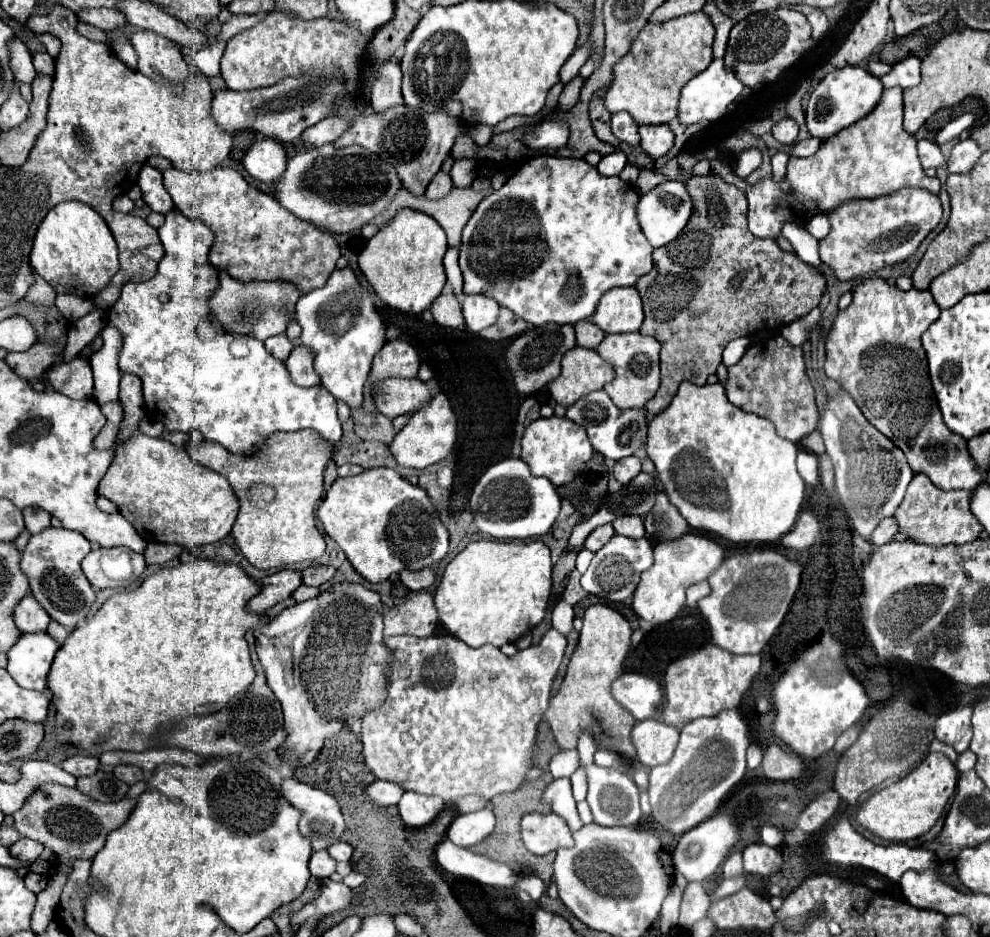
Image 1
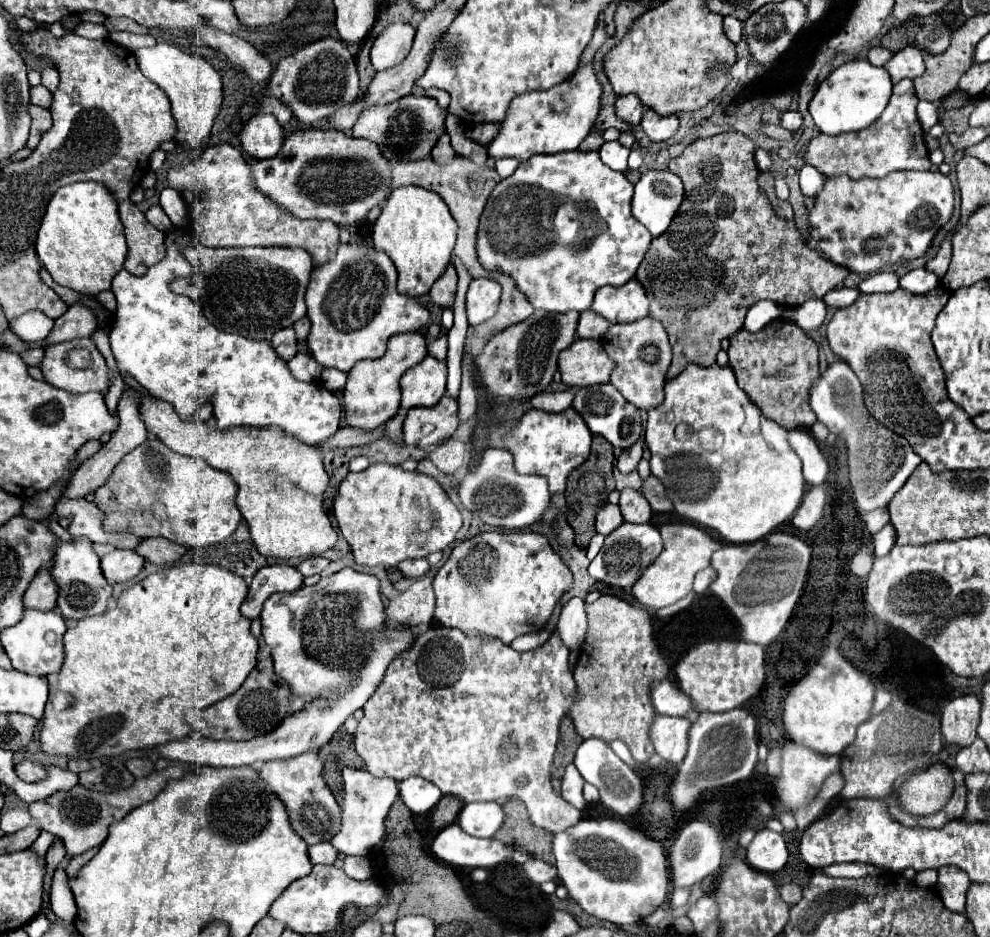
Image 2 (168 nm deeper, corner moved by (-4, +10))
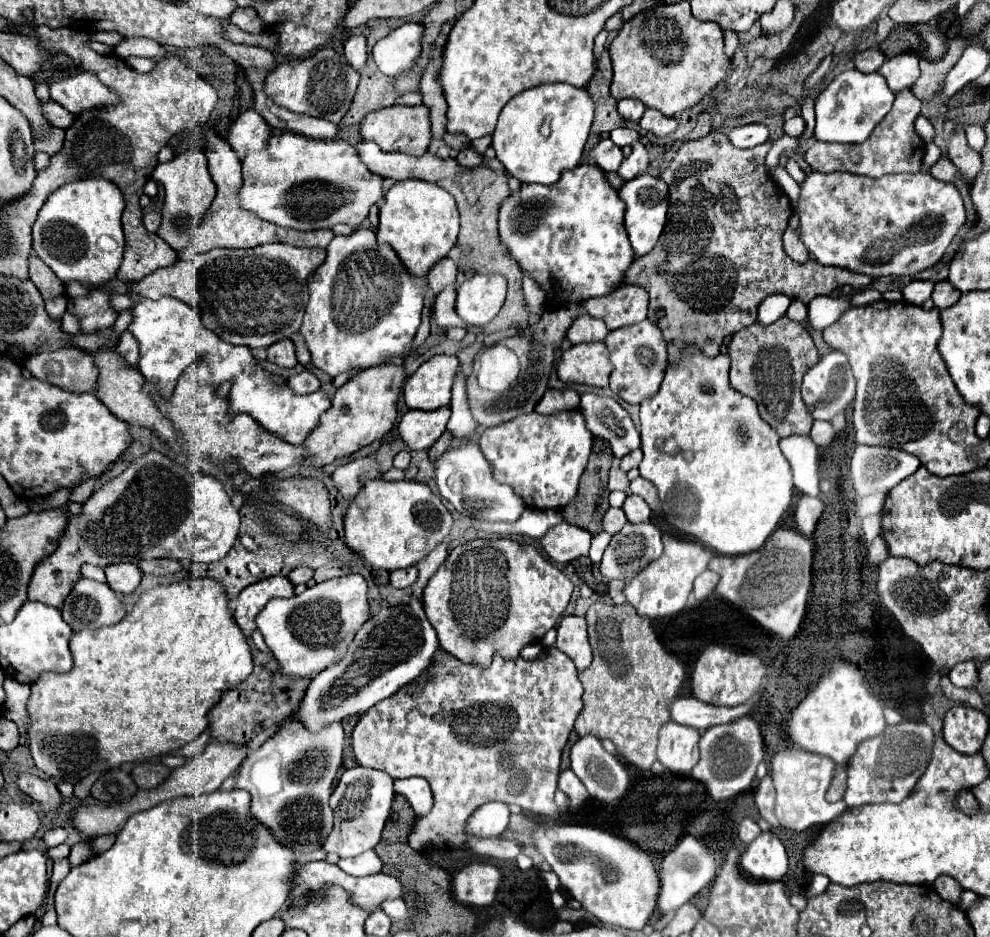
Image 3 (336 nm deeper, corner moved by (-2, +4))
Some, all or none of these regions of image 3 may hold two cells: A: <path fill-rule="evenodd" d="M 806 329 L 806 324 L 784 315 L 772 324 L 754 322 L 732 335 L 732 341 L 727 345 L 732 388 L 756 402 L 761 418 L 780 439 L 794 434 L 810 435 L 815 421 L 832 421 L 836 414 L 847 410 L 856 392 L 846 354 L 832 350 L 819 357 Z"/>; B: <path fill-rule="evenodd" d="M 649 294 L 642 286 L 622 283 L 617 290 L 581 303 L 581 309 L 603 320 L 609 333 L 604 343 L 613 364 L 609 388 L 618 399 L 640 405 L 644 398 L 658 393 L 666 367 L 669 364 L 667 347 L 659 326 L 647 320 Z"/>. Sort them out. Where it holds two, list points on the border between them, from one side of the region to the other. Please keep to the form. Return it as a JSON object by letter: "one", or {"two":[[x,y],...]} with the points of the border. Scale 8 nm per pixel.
{"A":{"two":[[819,357],[803,374],[800,385],[803,403],[815,420]]},"B":{"two":[[646,319],[644,318],[639,322],[609,331]]}}

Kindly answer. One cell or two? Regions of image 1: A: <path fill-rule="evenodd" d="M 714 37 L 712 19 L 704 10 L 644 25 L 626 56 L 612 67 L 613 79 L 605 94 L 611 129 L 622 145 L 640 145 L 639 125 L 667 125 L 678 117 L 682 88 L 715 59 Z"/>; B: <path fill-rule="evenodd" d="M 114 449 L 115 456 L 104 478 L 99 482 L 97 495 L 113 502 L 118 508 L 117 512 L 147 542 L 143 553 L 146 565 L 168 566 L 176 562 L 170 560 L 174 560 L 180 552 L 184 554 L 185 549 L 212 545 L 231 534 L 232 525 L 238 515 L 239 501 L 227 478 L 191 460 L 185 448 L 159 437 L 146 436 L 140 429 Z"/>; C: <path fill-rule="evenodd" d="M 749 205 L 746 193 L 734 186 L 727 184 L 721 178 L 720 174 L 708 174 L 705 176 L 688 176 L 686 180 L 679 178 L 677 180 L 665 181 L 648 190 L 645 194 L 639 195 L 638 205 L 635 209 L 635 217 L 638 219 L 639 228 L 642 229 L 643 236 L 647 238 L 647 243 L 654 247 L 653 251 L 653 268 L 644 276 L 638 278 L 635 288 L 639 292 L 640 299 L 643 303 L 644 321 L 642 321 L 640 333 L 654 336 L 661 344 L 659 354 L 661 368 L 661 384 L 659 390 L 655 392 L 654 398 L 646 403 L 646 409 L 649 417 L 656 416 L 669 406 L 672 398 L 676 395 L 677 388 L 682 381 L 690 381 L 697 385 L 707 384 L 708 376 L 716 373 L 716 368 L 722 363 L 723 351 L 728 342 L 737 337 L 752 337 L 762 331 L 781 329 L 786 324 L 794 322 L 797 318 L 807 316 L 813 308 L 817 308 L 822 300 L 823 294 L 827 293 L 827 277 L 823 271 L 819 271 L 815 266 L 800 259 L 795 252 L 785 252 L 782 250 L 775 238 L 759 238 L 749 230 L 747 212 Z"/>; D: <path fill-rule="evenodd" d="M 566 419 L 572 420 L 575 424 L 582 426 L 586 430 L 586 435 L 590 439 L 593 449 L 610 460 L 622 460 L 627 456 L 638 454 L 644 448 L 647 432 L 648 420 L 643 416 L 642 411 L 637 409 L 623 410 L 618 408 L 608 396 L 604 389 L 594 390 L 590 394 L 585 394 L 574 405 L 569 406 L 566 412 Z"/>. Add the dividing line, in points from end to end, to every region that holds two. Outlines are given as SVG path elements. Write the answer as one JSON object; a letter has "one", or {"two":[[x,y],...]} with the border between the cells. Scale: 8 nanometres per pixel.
{"A":{"two":[[611,114],[621,110],[626,111],[638,125]]},"B":{"two":[[147,543],[175,543],[184,549]]},"C":{"two":[[685,180],[685,190],[692,203],[691,215],[683,228],[672,239],[655,249]]},"D":"one"}

